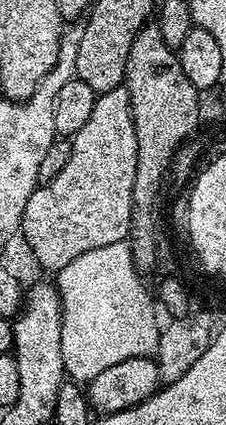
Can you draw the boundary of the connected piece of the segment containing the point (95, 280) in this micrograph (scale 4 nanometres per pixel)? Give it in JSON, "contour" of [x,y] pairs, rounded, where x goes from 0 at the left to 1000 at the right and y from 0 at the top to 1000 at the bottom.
{"contour":[[[566,565],[487,569],[487,579],[434,579],[434,588],[398,588],[363,598],[363,607],[327,607],[310,626],[243,642],[239,666],[265,692],[265,718],[283,732],[274,748],[274,824],[296,882],[341,899],[385,899],[434,889],[469,861],[522,861],[522,852],[558,852],[558,842],[597,838],[673,838],[699,814],[712,755],[690,755],[699,715],[655,689],[633,668],[628,642],[593,626],[584,579]]]}

